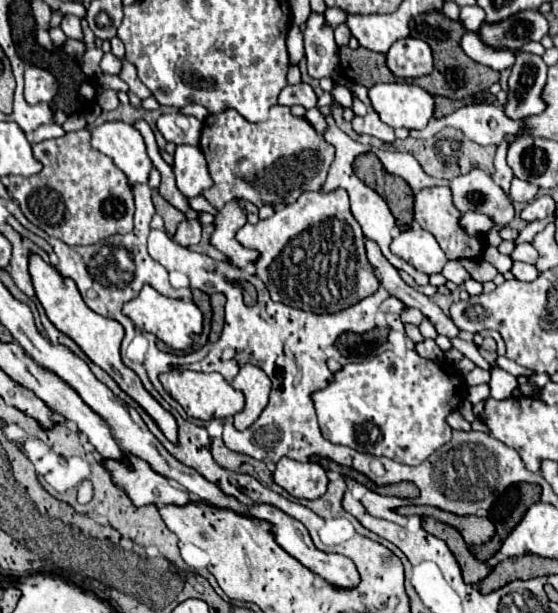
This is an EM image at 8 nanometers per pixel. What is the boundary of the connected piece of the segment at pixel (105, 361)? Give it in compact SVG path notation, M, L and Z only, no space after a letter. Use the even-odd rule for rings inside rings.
M31 256L31 262L29 262L29 274L31 274L31 280L33 280L33 286L35 286L35 294L39 298L39 302L43 304L45 308L45 314L47 318L51 320L51 324L63 332L65 336L69 336L97 366L101 366L115 382L117 386L127 394L131 396L153 420L155 424L159 426L159 430L165 434L165 438L171 442L171 444L177 444L177 422L175 418L143 388L139 376L129 370L123 362L121 362L121 356L119 356L119 346L121 346L121 340L123 340L123 326L113 320L113 318L105 318L97 312L93 312L81 298L75 282L71 278L63 278L55 268L51 268L51 264L43 262L39 256Z

